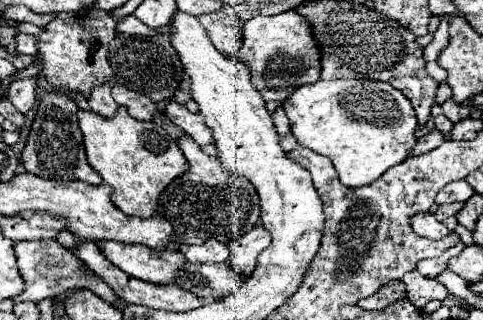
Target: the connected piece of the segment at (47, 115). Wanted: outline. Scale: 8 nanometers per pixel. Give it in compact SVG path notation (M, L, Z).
M50 90L44 92L38 112L26 142L26 148L22 152L22 166L26 172L36 174L40 178L50 178L50 180L80 180L90 186L102 184L102 178L96 170L90 168L86 154L84 154L84 144L82 144L82 132L78 126L78 106L72 98L68 98L66 92L62 90Z

